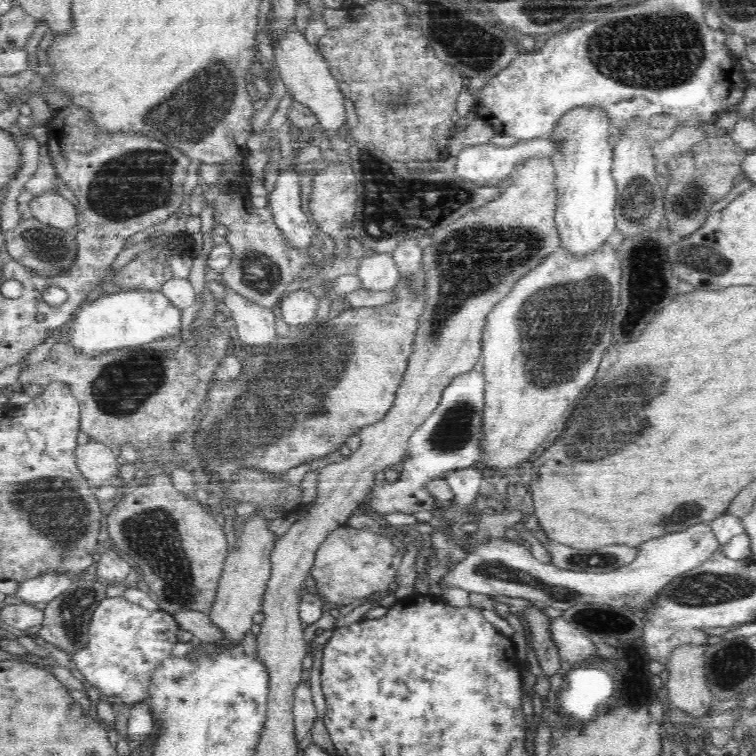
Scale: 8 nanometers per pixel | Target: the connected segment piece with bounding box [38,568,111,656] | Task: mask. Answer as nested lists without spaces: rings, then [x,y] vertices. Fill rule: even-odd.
[[[92,568],[72,576],[71,585],[42,607],[45,618],[41,623],[42,629],[38,633],[40,637],[45,643],[50,643],[72,656],[74,656],[74,652],[86,648],[86,644],[90,640],[87,631],[90,628],[92,616],[100,601],[106,598],[106,589],[110,585],[110,582],[102,580],[97,573],[94,574]]]

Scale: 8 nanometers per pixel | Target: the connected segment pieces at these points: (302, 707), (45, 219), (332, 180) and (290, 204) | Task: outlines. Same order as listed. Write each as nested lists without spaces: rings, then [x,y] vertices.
[[[309,681],[307,683],[300,682],[293,698],[293,721],[295,724],[296,742],[302,742],[317,718],[318,712],[314,707],[314,700],[312,699],[311,686]]]
[[[58,193],[36,195],[28,204],[33,218],[60,230],[77,230],[77,208]]]
[[[337,160],[319,173],[313,174],[313,189],[310,197],[310,212],[317,225],[334,241],[351,242],[351,231],[358,202],[357,182],[353,169],[348,163]]]
[[[293,168],[279,172],[271,194],[271,210],[276,227],[294,249],[309,248],[315,236],[302,210],[300,176]]]

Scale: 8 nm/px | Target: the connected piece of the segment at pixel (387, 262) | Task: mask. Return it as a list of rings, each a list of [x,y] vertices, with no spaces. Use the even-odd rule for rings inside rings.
[[[393,253],[363,256],[356,275],[361,286],[372,291],[392,290],[402,278]]]

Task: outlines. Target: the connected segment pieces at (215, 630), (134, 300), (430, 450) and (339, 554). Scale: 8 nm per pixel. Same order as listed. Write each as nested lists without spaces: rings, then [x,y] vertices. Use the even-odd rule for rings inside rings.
[[[184,609],[174,613],[174,619],[179,629],[192,632],[197,642],[216,643],[216,645],[225,642],[225,633],[211,622],[207,613]]]
[[[128,290],[105,294],[77,308],[68,335],[77,354],[86,357],[100,352],[148,344],[180,333],[181,312],[158,290]]]
[[[471,370],[470,372],[456,376],[452,382],[442,391],[439,405],[435,408],[432,416],[426,418],[409,438],[408,458],[402,460],[403,470],[395,482],[389,484],[386,480],[382,485],[374,485],[367,492],[365,499],[359,504],[359,508],[367,506],[366,514],[392,514],[392,512],[402,512],[402,514],[414,514],[420,510],[433,512],[436,508],[436,497],[433,497],[427,490],[426,484],[431,480],[443,478],[447,472],[472,467],[478,465],[482,458],[482,424],[484,417],[485,400],[485,378],[484,374]]]
[[[348,525],[328,532],[315,552],[310,574],[316,581],[316,593],[333,608],[342,608],[356,599],[376,597],[385,593],[394,581],[402,562],[403,549],[397,540],[376,532],[359,530]]]

